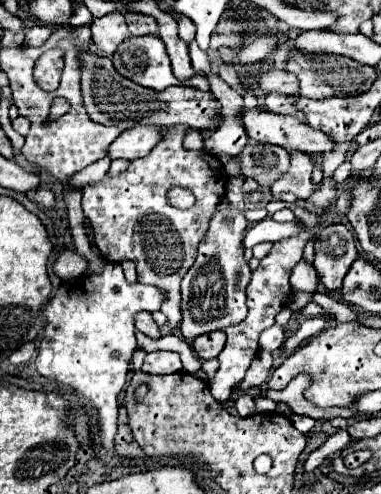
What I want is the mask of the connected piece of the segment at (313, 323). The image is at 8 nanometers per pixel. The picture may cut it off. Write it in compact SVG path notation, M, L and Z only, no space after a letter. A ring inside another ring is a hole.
M309 318L291 338L287 338L287 342L285 342L285 350L289 352L289 355L303 340L307 340L311 334L319 334L323 328L325 328L325 318Z

